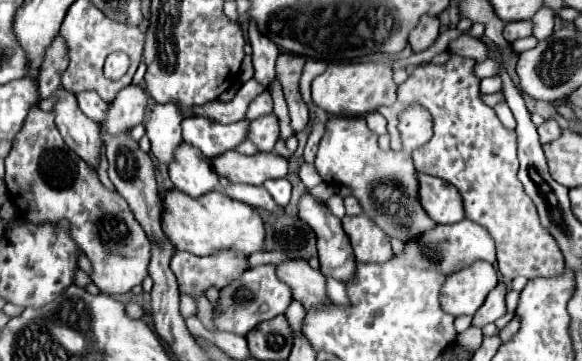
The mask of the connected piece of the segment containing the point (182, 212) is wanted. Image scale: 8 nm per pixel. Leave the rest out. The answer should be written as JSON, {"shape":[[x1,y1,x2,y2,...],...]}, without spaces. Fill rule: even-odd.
{"shape":[[176,189,160,195,164,205,164,235,176,251,184,249,192,255,212,255,222,249,242,251,252,255,264,249,264,223,260,215,242,201,230,199,226,193,212,191,204,197,188,197]]}

